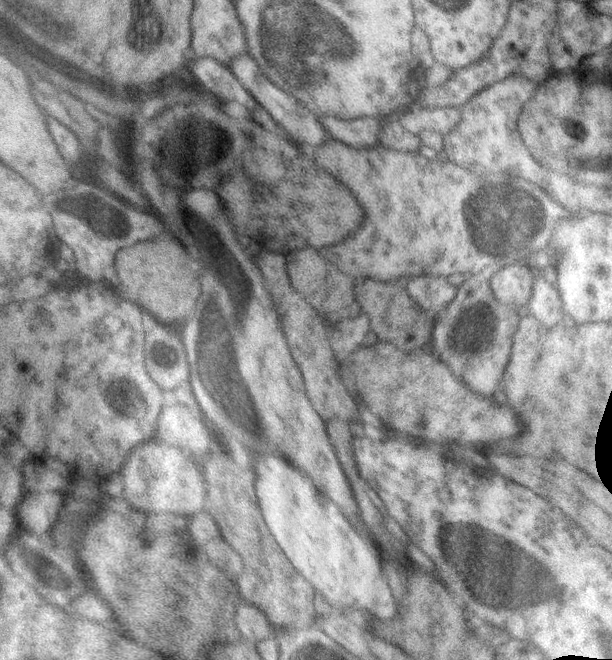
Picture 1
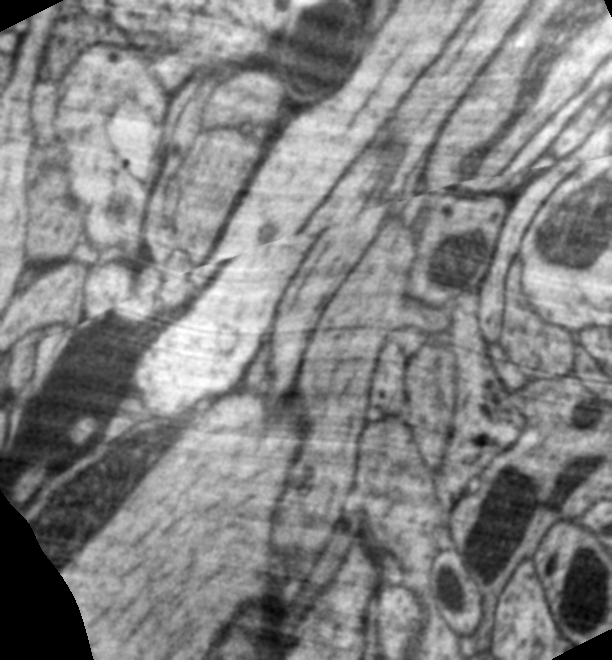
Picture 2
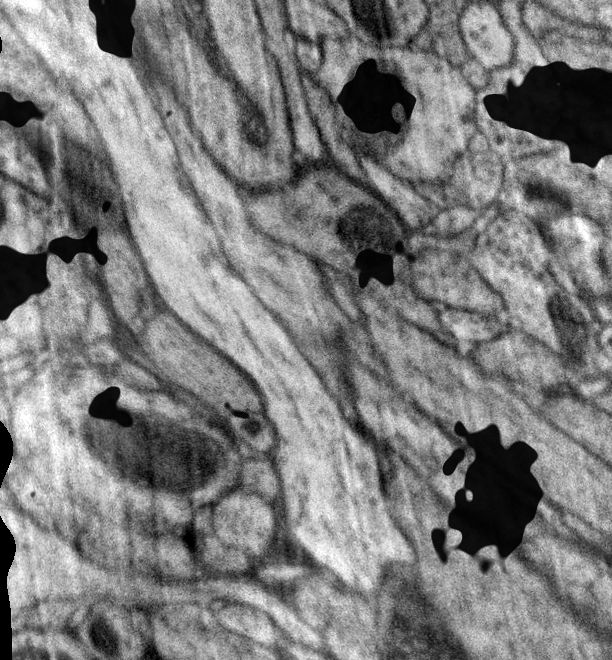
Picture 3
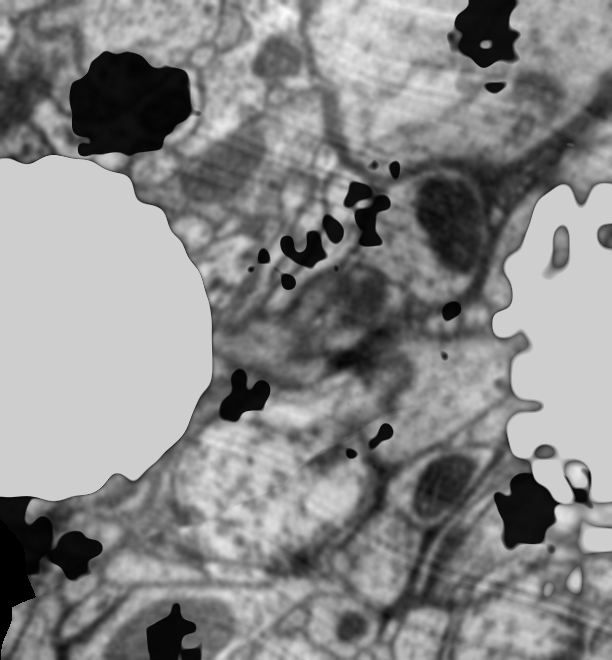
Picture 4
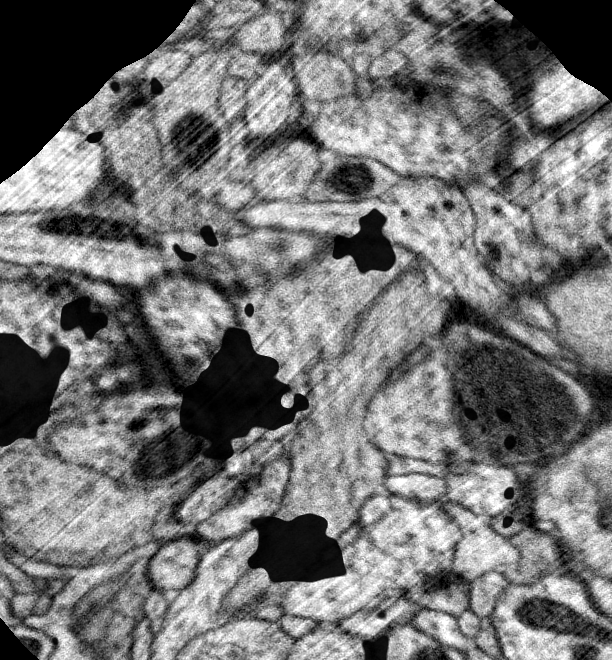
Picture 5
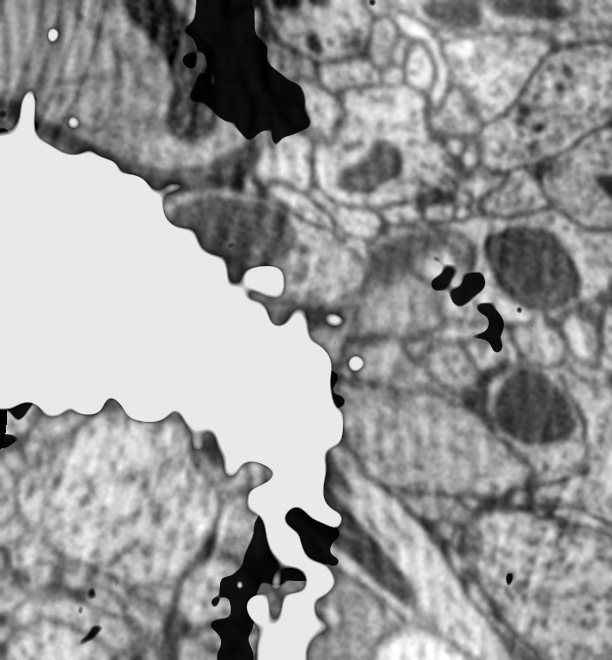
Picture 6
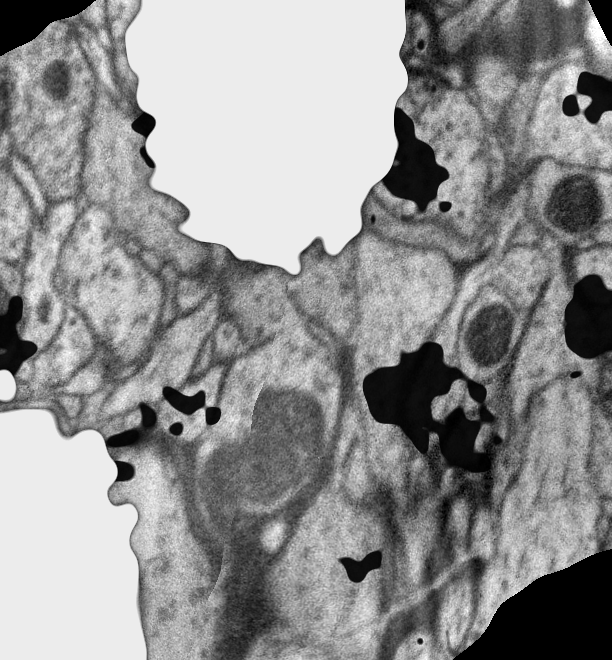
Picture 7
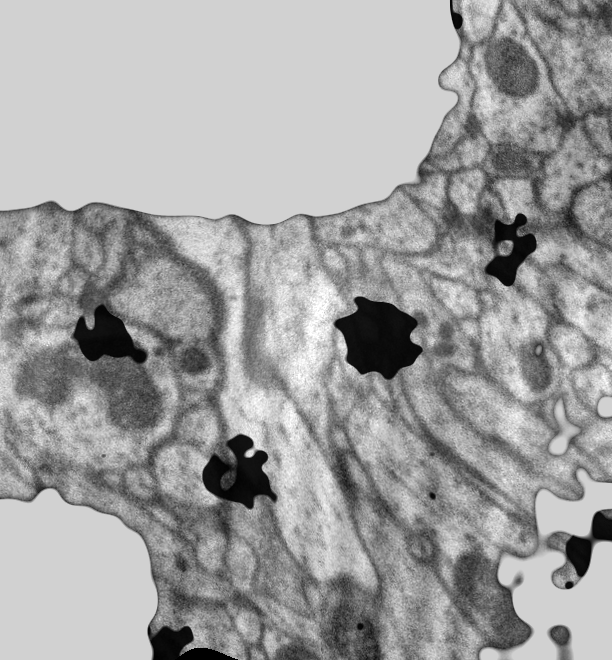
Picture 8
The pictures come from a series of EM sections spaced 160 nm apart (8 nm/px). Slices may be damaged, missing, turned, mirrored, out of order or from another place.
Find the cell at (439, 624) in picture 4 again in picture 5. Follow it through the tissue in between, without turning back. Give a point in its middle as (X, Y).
(270, 96)

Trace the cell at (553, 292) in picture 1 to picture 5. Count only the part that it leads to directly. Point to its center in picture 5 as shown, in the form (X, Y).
(171, 565)

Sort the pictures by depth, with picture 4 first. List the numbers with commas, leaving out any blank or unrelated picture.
4, 7, 5, 6, 1, 8, 3, 2

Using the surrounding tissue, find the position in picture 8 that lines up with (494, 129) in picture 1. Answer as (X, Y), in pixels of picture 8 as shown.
(542, 202)

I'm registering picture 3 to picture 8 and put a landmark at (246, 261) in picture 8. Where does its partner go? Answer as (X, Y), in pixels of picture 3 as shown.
(272, 343)

